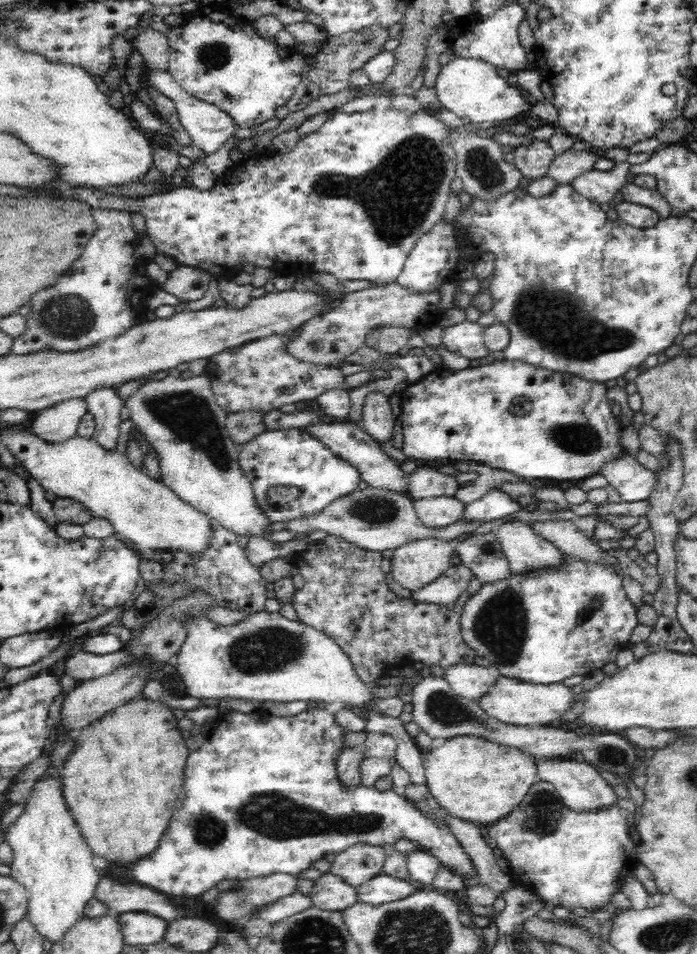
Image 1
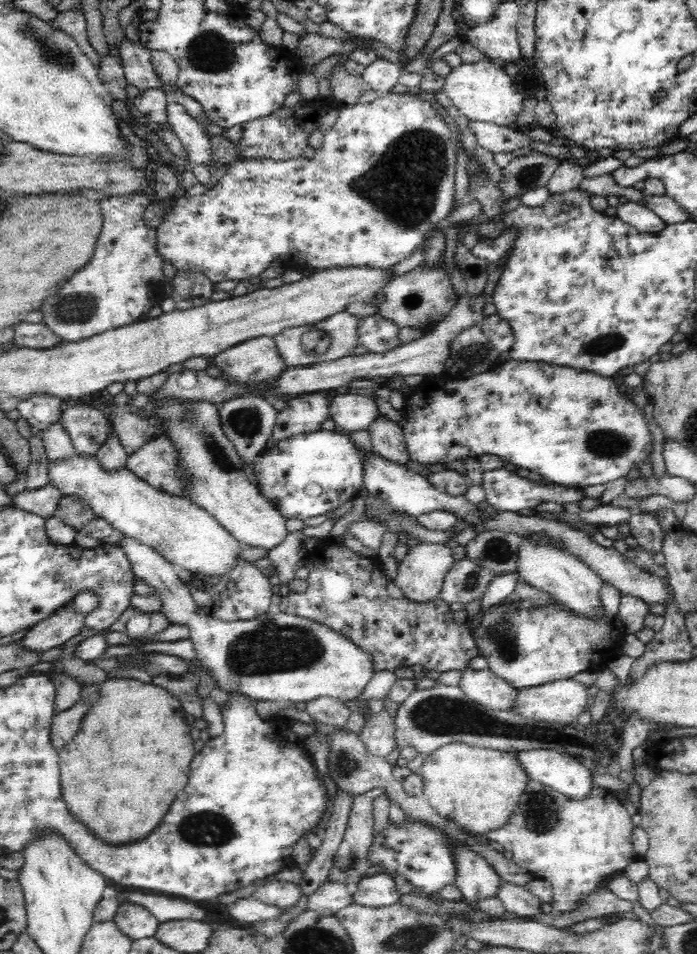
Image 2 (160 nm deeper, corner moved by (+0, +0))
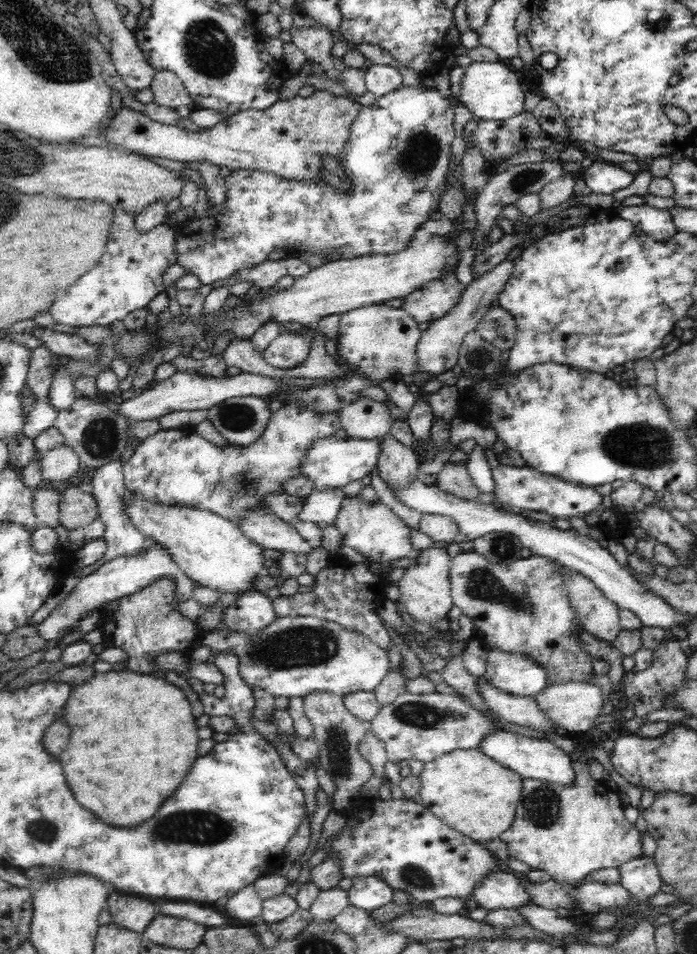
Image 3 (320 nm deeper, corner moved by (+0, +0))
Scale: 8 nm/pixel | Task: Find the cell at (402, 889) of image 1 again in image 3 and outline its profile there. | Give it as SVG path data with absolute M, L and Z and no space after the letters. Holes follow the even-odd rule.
M361 877L353 880L348 890L349 904L362 910L374 910L391 902L394 890L384 880Z

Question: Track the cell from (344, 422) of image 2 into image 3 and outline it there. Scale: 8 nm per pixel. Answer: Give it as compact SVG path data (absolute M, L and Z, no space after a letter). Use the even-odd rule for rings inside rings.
M367 397L342 407L338 416L341 428L346 430L349 438L356 440L380 439L382 435L390 433L390 426L395 421L386 403Z

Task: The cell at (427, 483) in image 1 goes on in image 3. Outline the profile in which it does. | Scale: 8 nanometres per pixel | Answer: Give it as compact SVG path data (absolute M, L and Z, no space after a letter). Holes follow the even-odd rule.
M446 461L445 466L437 474L435 485L440 487L440 490L458 498L476 500L476 497L480 494L480 489L472 481L467 464L463 461Z

